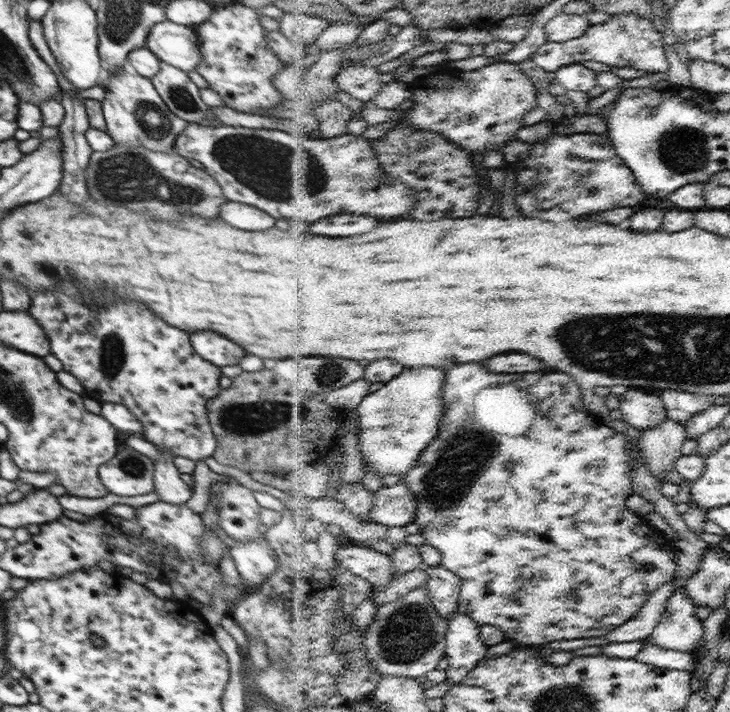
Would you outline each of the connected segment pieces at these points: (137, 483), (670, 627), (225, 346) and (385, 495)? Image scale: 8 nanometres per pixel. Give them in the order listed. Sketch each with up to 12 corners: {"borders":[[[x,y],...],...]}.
{"borders":[[[130,447],[99,466],[109,493],[155,490],[154,461]],[[686,587],[672,595],[650,636],[658,647],[695,653],[706,626]],[[212,330],[190,334],[204,360],[217,367],[238,365],[246,352]],[[403,478],[375,493],[372,522],[406,526],[420,499]]]}

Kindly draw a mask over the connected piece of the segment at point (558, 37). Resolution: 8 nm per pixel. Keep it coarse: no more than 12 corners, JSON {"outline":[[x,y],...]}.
{"outline":[[560,13],[546,24],[550,41],[583,37],[591,26],[582,14]]}

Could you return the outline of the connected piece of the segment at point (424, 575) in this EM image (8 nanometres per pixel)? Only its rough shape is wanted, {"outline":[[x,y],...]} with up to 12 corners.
{"outline":[[423,568],[398,573],[384,589],[375,590],[381,607],[396,602],[418,587],[429,587],[430,574]]}

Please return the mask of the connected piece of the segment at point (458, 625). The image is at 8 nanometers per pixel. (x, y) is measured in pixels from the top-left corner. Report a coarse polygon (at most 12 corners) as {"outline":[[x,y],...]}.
{"outline":[[460,610],[447,636],[453,687],[464,682],[490,648],[482,625]]}

